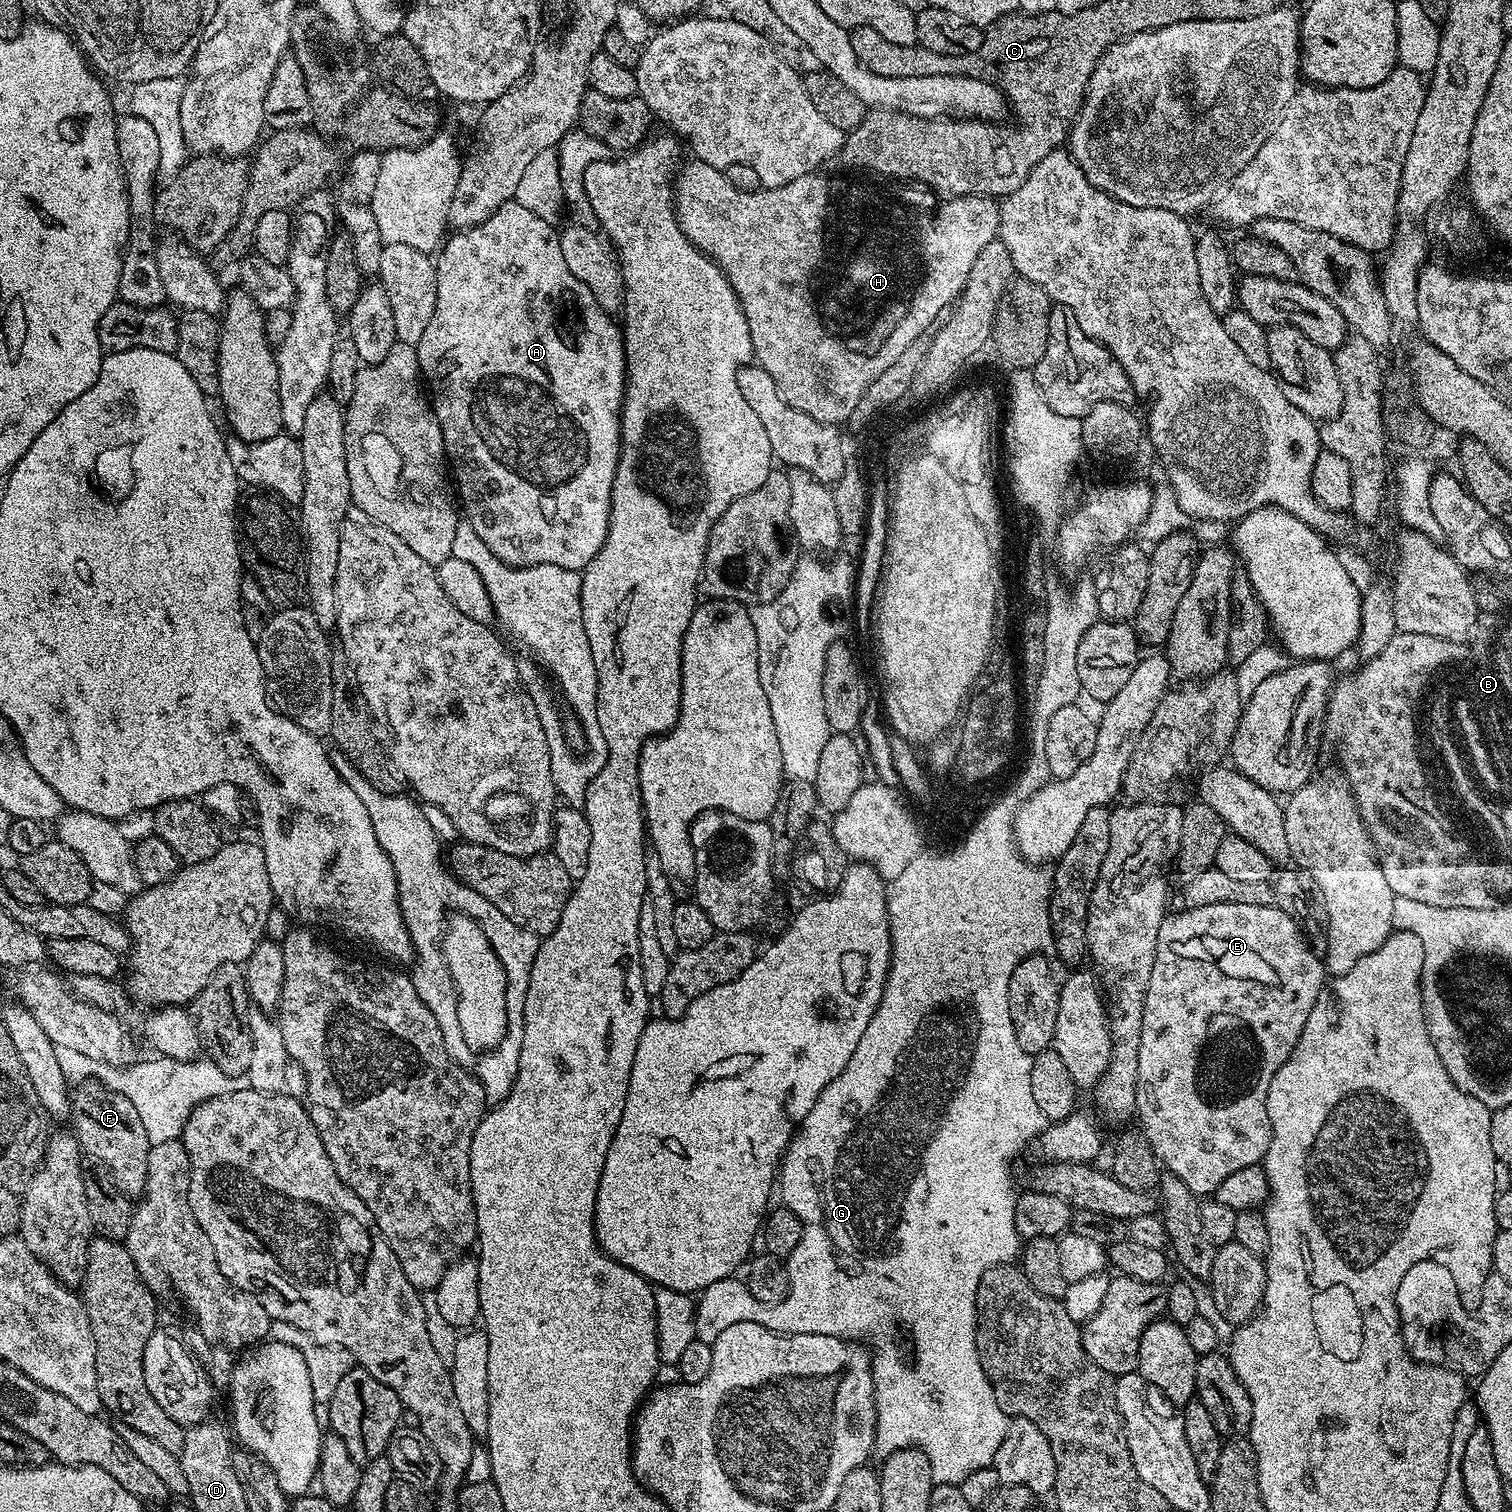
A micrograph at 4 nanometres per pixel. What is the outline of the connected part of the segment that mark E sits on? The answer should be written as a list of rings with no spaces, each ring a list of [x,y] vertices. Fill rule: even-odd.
[[[1207,904],[1206,906],[1198,906],[1197,908],[1184,908],[1173,914],[1165,915],[1164,925],[1158,930],[1158,946],[1156,947],[1156,957],[1154,958],[1154,970],[1150,978],[1150,986],[1148,993],[1144,999],[1144,1013],[1142,1014],[1142,1026],[1140,1027],[1140,1047],[1137,1050],[1137,1070],[1142,1074],[1142,1086],[1136,1089],[1136,1099],[1138,1101],[1139,1111],[1144,1111],[1146,1119],[1152,1123],[1152,1129],[1147,1129],[1146,1135],[1149,1144],[1156,1151],[1157,1157],[1162,1161],[1163,1167],[1167,1169],[1171,1175],[1176,1176],[1182,1182],[1186,1182],[1189,1190],[1201,1198],[1208,1198],[1215,1193],[1218,1186],[1222,1186],[1222,1182],[1226,1182],[1226,1178],[1230,1178],[1230,1174],[1234,1174],[1234,1170],[1242,1170],[1251,1164],[1260,1164],[1272,1141],[1272,1123],[1268,1117],[1268,1091],[1270,1090],[1270,1082],[1274,1078],[1274,1074],[1286,1062],[1286,1058],[1292,1053],[1295,1048],[1298,1038],[1302,1034],[1302,1026],[1306,1026],[1306,1018],[1310,1018],[1310,1010],[1314,1006],[1314,1002],[1319,998],[1320,993],[1326,988],[1326,969],[1319,955],[1308,949],[1308,944],[1305,933],[1302,931],[1299,924],[1285,914],[1282,909],[1273,905],[1266,906],[1246,906],[1245,904]]]

